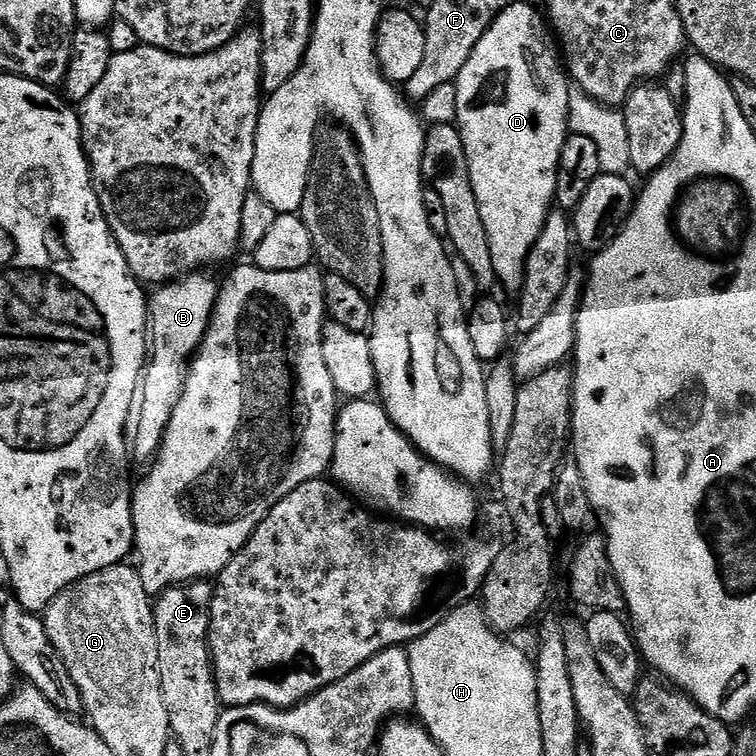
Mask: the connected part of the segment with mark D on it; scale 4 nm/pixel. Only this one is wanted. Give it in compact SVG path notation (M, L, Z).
M520 2L499 12L486 34L482 34L478 46L474 46L466 66L462 66L460 77L454 82L458 90L455 125L460 129L470 182L482 214L482 226L486 226L494 274L499 287L509 288L512 294L520 291L526 258L542 232L549 212L553 211L558 162L562 158L562 146L570 135L570 77L558 55L549 25L541 13L540 16L530 5Z

